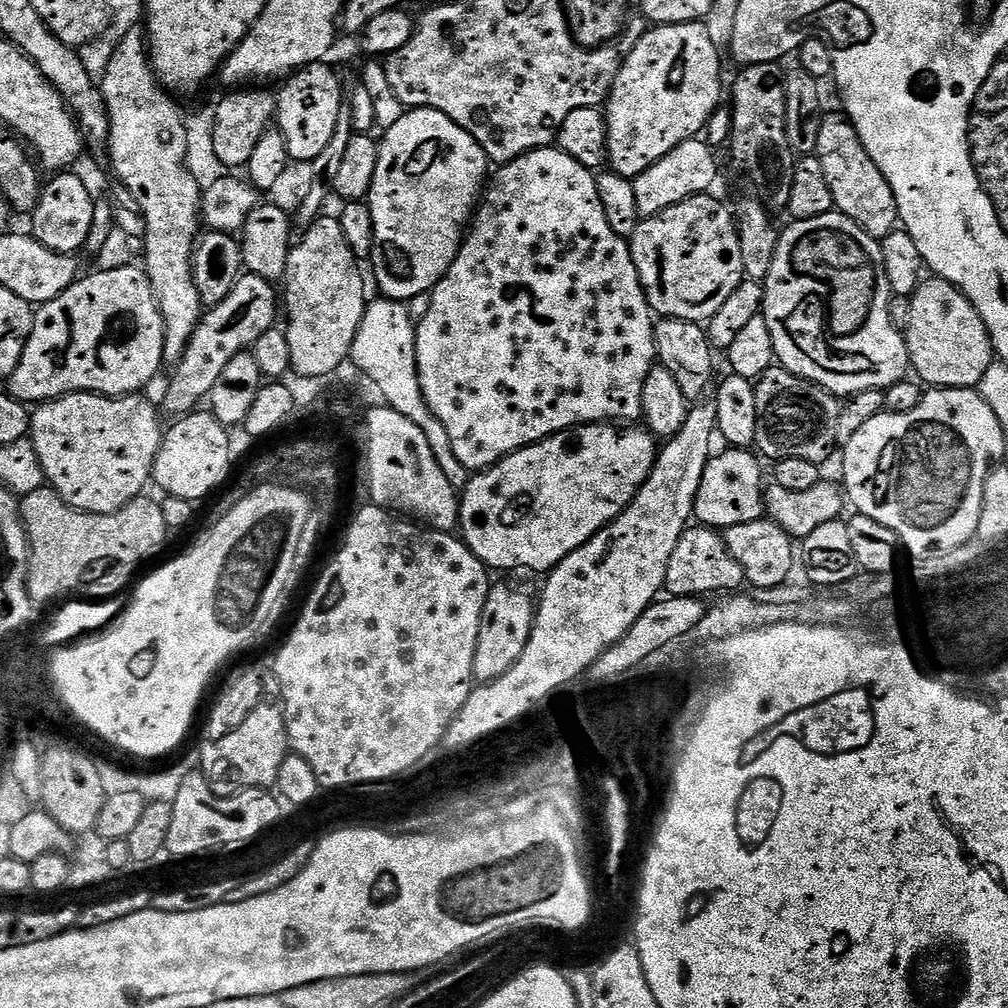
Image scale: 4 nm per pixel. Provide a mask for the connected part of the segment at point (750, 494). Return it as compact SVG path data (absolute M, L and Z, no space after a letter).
M732 446L729 452L717 451L702 470L702 483L692 507L695 519L703 527L723 530L730 526L742 526L746 522L765 519L764 468L754 453L747 447Z

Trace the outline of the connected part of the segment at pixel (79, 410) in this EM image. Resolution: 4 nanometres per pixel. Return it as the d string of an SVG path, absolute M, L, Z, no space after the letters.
M72 392L69 396L60 396L56 400L50 400L44 403L41 403L39 407L35 409L31 413L31 431L30 431L30 441L33 446L34 451L36 451L38 462L41 464L41 468L44 471L44 479L47 481L49 485L59 494L60 497L64 500L65 504L70 505L72 508L77 508L79 512L93 512L94 514L110 514L111 512L116 512L122 506L126 506L132 500L136 499L137 496L141 495L145 491L144 487L147 484L150 484L152 480L152 467L154 466L154 462L156 461L156 455L158 454L158 450L160 449L160 442L162 439L162 427L160 428L160 416L161 413L158 411L156 413L156 408L151 404L148 400L143 400L145 397L140 394L133 394L130 396L98 396L94 392Z

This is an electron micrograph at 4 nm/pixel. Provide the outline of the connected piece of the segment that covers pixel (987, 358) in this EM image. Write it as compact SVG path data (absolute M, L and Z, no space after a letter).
M925 279L910 298L912 309L906 339L911 371L917 372L915 375L925 385L928 383L928 386L932 388L976 388L982 374L986 374L986 370L994 363L992 335L988 333L988 327L982 322L978 310L974 310L974 306L964 297L964 293L960 289L945 280L931 279Z

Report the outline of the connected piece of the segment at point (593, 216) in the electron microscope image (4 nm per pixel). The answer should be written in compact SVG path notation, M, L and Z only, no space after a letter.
M553 146L527 152L497 172L500 173L491 177L479 201L470 231L460 245L460 253L430 293L430 310L426 310L426 318L416 324L416 361L422 394L434 418L446 426L446 434L450 434L450 446L454 446L458 462L469 470L487 470L519 448L528 448L547 436L565 432L567 428L620 422L616 420L639 421L642 416L642 386L646 386L646 374L658 360L653 310L648 305L648 296L632 261L629 241L614 234L614 230L610 230L610 222L606 222L606 210L602 210L602 198L598 198L593 169L582 166L570 158L570 154Z

